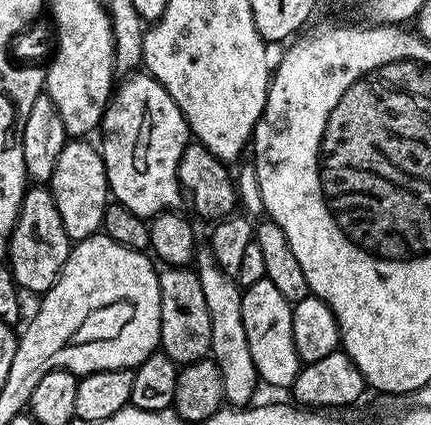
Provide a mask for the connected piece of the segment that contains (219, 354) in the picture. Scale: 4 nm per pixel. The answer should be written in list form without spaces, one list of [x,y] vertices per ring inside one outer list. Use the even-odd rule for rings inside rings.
[[[209,251],[199,252],[196,257],[196,272],[200,287],[204,287],[204,303],[208,303],[208,319],[212,319],[212,343],[210,353],[218,362],[224,383],[222,396],[230,407],[246,407],[255,400],[254,392],[260,386],[256,363],[252,363],[252,351],[248,351],[248,335],[244,335],[242,318],[242,294],[237,280],[214,262]]]

